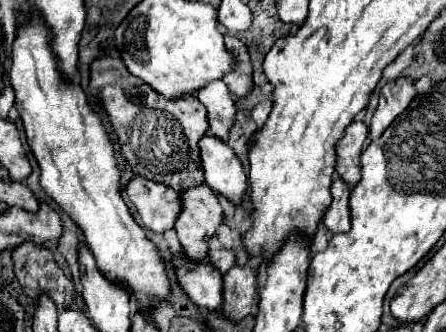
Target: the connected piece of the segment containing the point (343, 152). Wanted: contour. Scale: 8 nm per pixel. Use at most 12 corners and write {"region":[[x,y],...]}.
{"region":[[356,120],[338,142],[336,172],[350,188],[360,180],[368,136]]}

